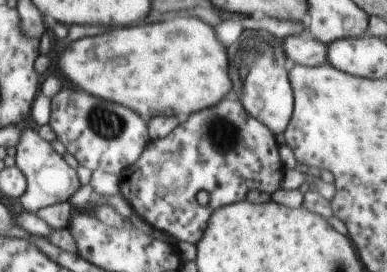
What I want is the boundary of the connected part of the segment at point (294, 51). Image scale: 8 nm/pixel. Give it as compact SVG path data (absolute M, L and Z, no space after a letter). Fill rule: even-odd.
M306 29L304 37L292 35L281 40L285 57L296 65L316 67L328 63L328 47L326 44L312 39Z

